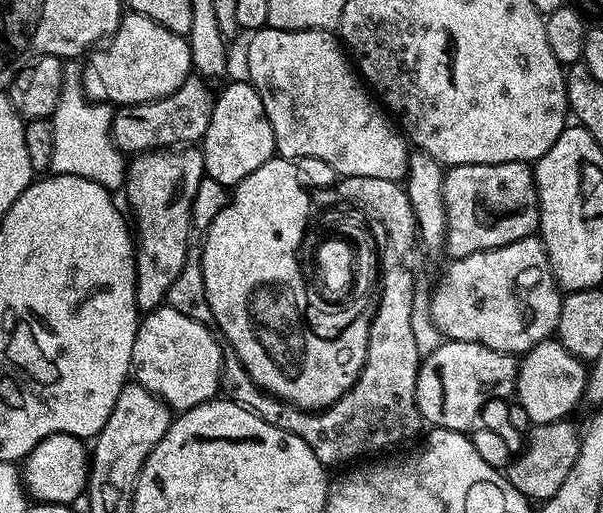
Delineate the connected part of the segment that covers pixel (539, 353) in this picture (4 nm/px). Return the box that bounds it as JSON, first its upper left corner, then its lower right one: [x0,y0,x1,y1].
[516,339,586,425]

